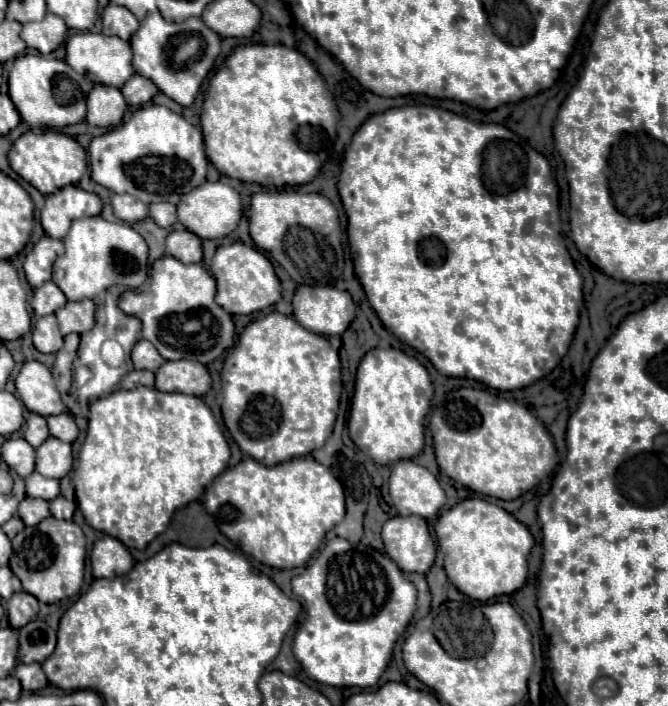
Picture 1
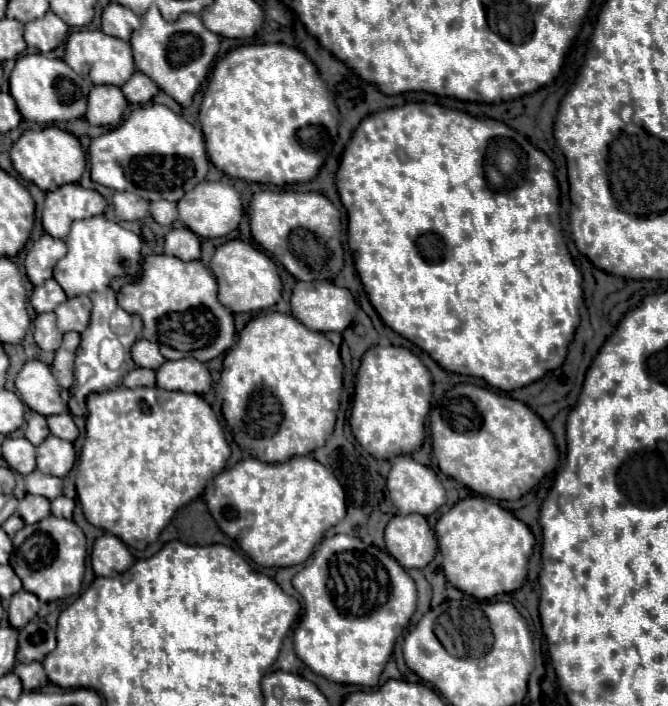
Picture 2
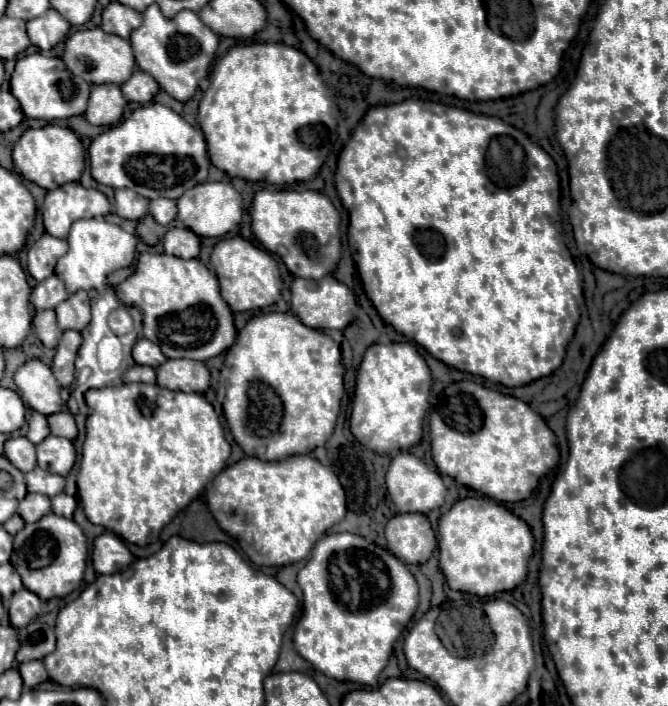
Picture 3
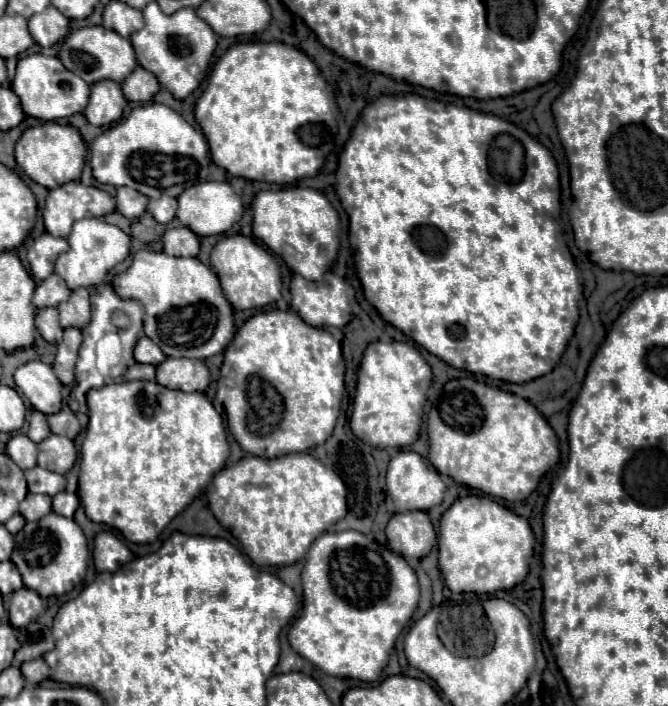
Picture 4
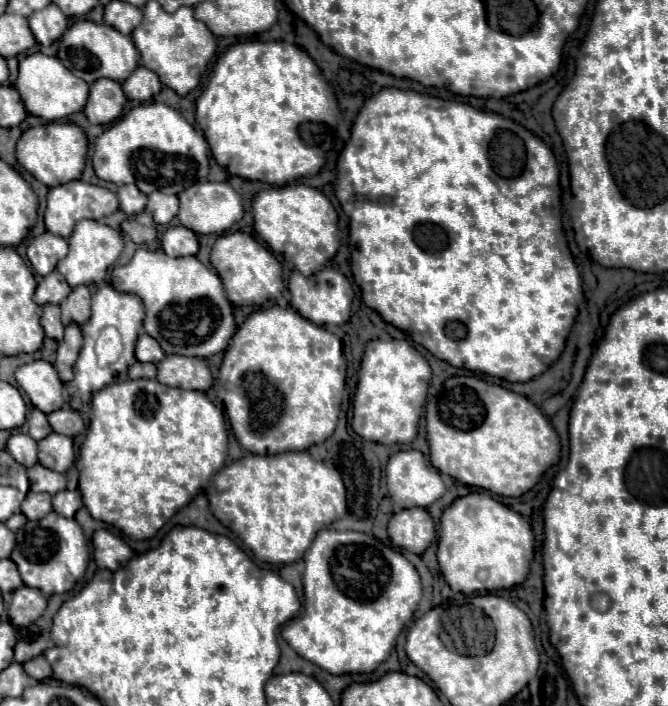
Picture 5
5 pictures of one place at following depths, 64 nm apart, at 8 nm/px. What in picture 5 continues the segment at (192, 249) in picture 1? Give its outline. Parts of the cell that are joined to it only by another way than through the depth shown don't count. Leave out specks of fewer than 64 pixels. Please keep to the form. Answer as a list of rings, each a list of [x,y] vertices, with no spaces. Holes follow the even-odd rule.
[[[184,226],[168,228],[162,236],[162,250],[168,256],[194,256],[198,252],[198,238]]]

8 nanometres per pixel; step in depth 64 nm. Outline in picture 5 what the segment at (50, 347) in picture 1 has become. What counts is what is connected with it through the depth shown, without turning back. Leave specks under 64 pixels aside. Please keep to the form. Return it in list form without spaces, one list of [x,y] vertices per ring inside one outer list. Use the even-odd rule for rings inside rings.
[[[46,304],[42,308],[42,316],[40,316],[40,324],[44,328],[44,334],[56,342],[62,340],[64,334],[64,326],[60,322],[60,308],[56,304]]]

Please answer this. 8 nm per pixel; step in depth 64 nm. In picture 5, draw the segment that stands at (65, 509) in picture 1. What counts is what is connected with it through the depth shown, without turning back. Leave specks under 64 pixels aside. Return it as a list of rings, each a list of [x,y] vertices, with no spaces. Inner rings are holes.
[[[62,490],[58,494],[52,496],[52,507],[54,512],[58,512],[60,516],[64,518],[74,518],[76,510],[82,506],[82,500],[80,500],[80,492],[74,490]]]

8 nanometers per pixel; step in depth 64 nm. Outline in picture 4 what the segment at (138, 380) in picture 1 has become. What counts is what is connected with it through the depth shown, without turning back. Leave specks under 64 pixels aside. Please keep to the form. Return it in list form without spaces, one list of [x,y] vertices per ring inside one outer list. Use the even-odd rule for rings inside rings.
[[[134,364],[124,374],[126,380],[154,380],[154,376],[156,376],[156,368],[150,364]]]

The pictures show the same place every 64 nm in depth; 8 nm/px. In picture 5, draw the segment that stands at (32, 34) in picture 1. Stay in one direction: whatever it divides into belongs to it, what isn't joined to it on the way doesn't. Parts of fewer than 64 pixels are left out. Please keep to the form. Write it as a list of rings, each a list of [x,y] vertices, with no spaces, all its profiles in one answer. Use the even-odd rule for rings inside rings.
[[[48,4],[48,8],[34,12],[28,18],[28,24],[34,38],[42,46],[50,46],[54,40],[58,40],[66,32],[68,18],[60,12],[60,8],[56,8],[56,4]]]

